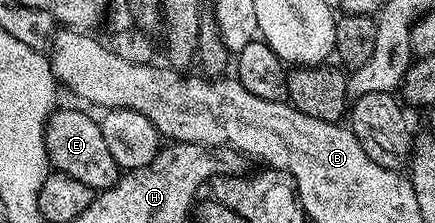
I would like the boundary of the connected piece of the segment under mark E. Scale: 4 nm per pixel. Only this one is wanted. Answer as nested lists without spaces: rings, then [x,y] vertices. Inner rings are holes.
[[[56,107],[49,112],[44,122],[44,146],[48,152],[48,164],[55,172],[70,175],[94,191],[109,189],[116,182],[118,166],[114,163],[114,155],[110,155],[106,147],[106,139],[102,139],[97,118],[87,117],[83,113],[85,110],[80,109]]]

